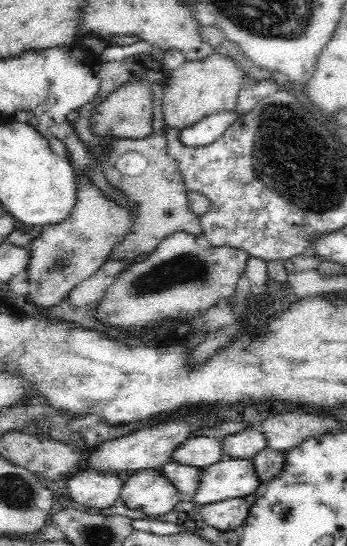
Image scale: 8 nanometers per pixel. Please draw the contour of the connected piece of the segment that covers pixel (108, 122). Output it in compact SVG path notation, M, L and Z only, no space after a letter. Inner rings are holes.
M148 80L129 82L111 92L103 102L95 105L89 122L93 133L99 136L140 139L152 133L153 84Z

